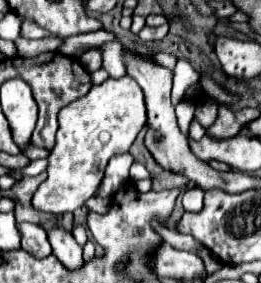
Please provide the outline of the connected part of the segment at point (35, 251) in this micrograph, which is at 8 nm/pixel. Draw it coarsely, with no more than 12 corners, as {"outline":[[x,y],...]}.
{"outline":[[18,224],[22,250],[34,258],[52,254],[44,228]]}

